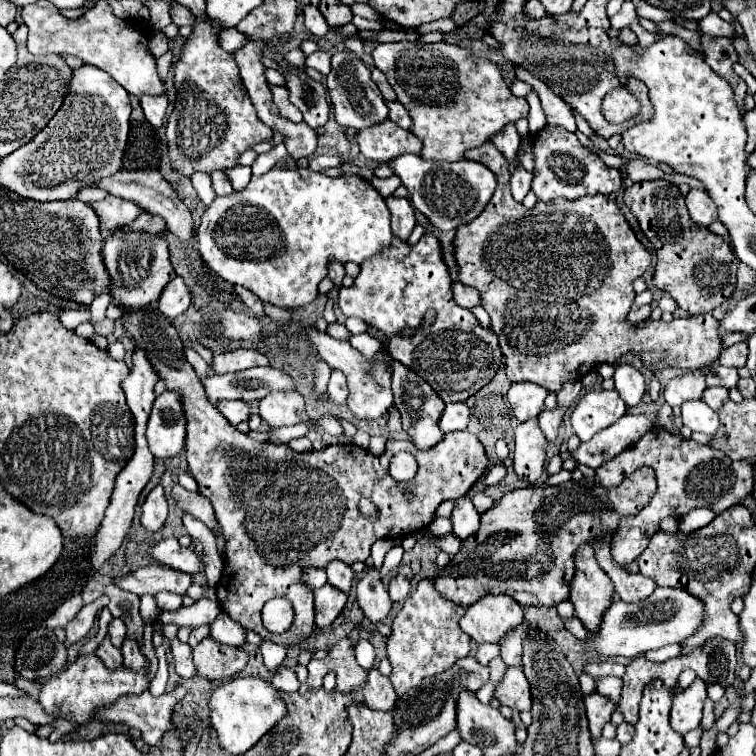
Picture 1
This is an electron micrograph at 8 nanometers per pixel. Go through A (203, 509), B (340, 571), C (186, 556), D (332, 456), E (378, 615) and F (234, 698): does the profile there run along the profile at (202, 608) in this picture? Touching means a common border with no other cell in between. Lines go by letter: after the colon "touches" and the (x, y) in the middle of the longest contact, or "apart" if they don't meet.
A: apart
B: apart
C: apart
D: touches (219, 604)
E: apart
F: apart

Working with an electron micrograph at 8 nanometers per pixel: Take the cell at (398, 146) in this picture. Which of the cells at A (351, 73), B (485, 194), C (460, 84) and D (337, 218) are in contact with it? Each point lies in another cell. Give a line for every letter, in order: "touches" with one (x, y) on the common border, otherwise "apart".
A: touches (373, 124)
B: touches (402, 154)
C: touches (418, 138)
D: apart

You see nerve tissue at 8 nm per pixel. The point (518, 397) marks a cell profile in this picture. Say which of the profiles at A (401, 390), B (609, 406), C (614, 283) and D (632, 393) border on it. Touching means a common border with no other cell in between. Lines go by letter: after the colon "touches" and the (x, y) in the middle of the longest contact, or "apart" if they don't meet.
A: apart
B: apart
C: touches (533, 383)
D: apart

